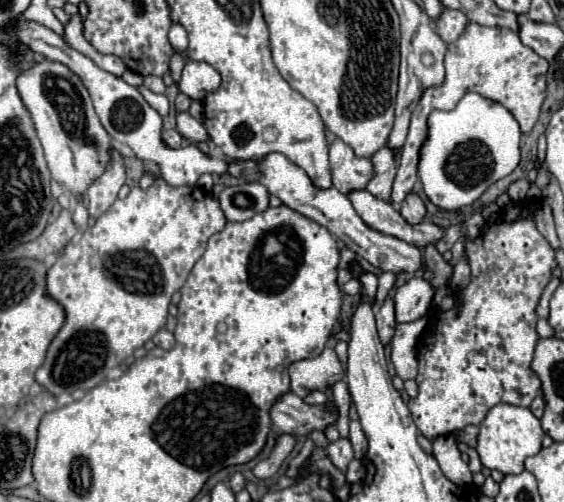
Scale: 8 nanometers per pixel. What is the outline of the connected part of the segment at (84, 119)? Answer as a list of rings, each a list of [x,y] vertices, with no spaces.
[[[42,59],[18,73],[16,87],[36,125],[36,133],[44,147],[52,179],[64,183],[72,195],[80,199],[86,187],[90,187],[90,183],[98,179],[98,175],[102,175],[106,169],[106,163],[110,161],[108,149],[112,147],[106,129],[94,113],[92,99],[84,83],[66,65]]]

